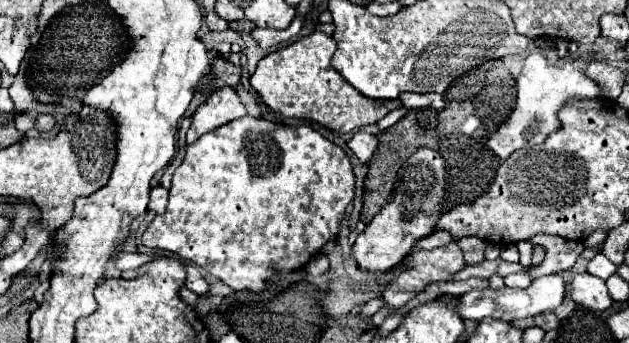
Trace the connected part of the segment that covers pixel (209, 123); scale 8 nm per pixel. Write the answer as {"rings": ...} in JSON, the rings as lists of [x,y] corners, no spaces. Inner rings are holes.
{"rings":[[[234,88],[214,90],[208,96],[208,100],[192,116],[192,126],[188,130],[188,142],[192,144],[202,134],[206,134],[226,122],[242,118],[244,114],[246,114],[246,106],[242,104],[242,100]]]}

